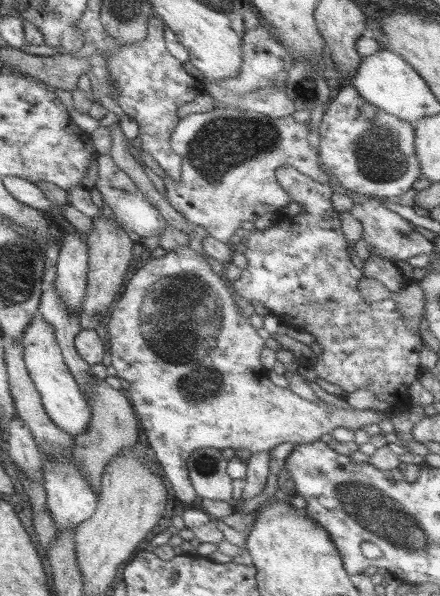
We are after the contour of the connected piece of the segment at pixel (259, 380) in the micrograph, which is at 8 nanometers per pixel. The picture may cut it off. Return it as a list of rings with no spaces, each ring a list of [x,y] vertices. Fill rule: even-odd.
[[[189,245],[175,248],[171,251],[166,251],[161,257],[148,260],[144,266],[135,270],[124,283],[123,292],[120,292],[116,303],[112,305],[109,312],[109,320],[106,322],[106,330],[110,334],[110,356],[112,356],[112,365],[117,372],[117,377],[126,380],[130,386],[125,391],[128,400],[135,410],[134,414],[140,418],[140,426],[144,430],[150,443],[150,448],[154,450],[154,458],[156,463],[160,464],[164,478],[168,480],[172,492],[176,498],[184,504],[192,504],[196,502],[198,495],[195,493],[194,487],[189,479],[187,473],[187,460],[194,450],[203,449],[204,447],[217,448],[224,450],[224,448],[232,448],[236,450],[250,450],[251,454],[270,451],[282,442],[293,442],[297,445],[310,444],[316,440],[322,440],[325,436],[330,436],[336,428],[346,428],[348,430],[357,431],[367,425],[379,424],[381,421],[391,420],[392,412],[374,412],[372,410],[355,410],[341,409],[334,405],[324,402],[318,405],[313,401],[308,401],[293,393],[290,388],[282,388],[274,385],[268,379],[269,371],[262,367],[260,362],[260,355],[263,348],[265,348],[265,340],[262,339],[257,330],[251,326],[249,318],[244,315],[232,298],[228,284],[224,282],[224,277],[220,277],[212,271],[212,267],[206,261],[207,257],[192,249]],[[325,405],[332,408],[332,411],[326,411]]]

